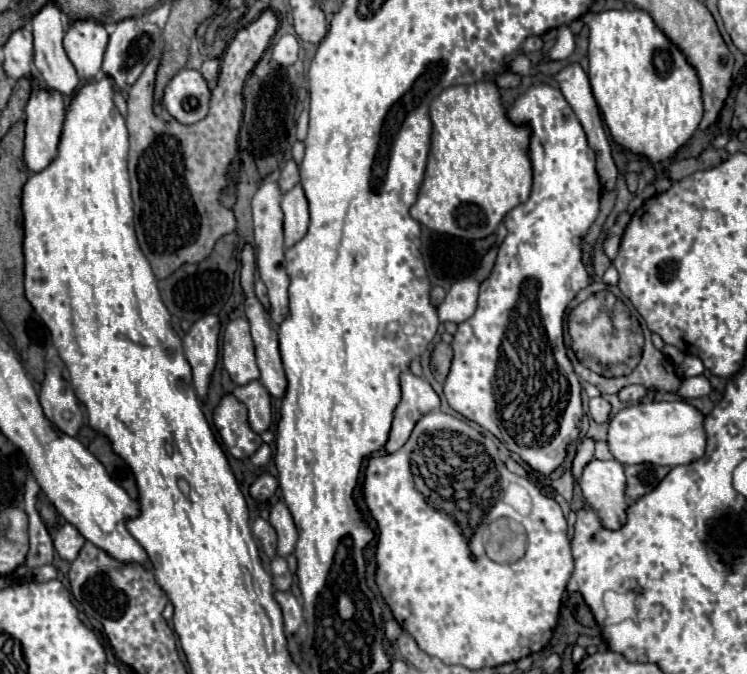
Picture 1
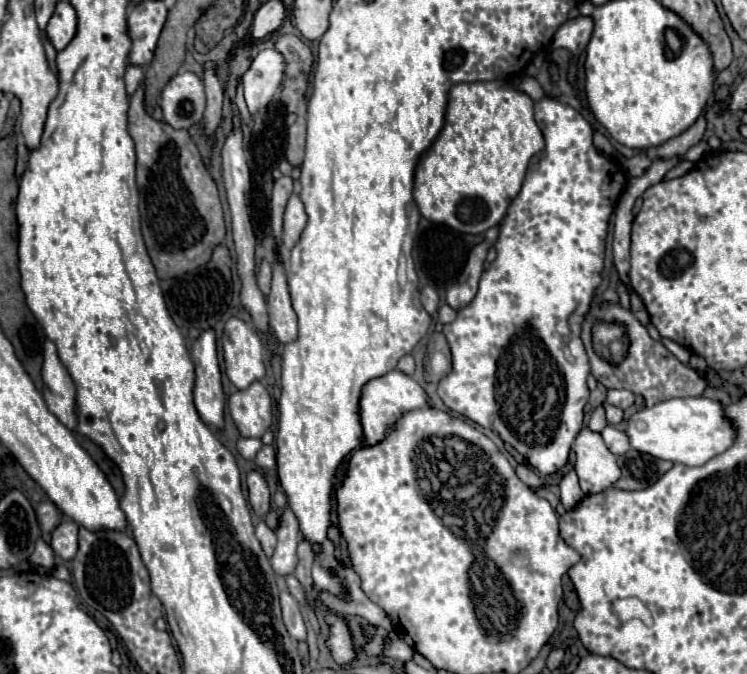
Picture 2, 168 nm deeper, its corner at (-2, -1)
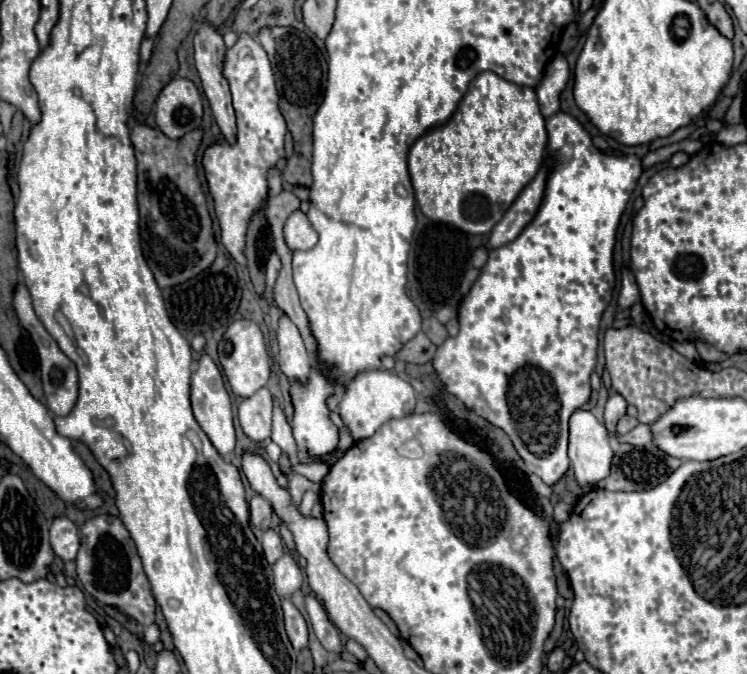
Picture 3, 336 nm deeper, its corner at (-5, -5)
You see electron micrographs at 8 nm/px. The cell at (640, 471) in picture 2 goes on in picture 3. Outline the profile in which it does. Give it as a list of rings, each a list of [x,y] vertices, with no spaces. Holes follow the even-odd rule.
[[[614,443],[614,457],[612,457],[612,467],[610,475],[602,481],[598,481],[598,487],[608,489],[608,491],[644,491],[650,487],[656,487],[658,483],[666,481],[672,471],[680,467],[680,459],[666,455],[654,445],[648,447],[634,447],[630,443]]]

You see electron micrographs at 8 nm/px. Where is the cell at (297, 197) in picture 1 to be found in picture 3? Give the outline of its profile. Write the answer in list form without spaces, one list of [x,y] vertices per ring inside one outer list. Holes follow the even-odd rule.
[[[294,211],[284,225],[284,239],[292,251],[298,251],[298,249],[312,249],[318,241],[318,235],[312,229],[308,217],[302,211]]]

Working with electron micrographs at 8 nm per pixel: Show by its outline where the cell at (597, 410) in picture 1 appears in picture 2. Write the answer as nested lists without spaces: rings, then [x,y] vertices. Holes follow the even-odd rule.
[[[603,403],[603,409],[605,409],[605,417],[611,425],[617,425],[623,419],[623,409],[619,409],[615,405],[609,405],[609,403]]]

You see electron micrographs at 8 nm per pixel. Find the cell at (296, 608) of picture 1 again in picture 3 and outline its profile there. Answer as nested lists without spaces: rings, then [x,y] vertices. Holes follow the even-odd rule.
[[[290,599],[282,601],[282,609],[284,609],[286,633],[288,633],[288,639],[290,639],[292,647],[296,651],[308,647],[308,627],[306,627],[306,621],[304,621],[302,613],[292,605]]]

